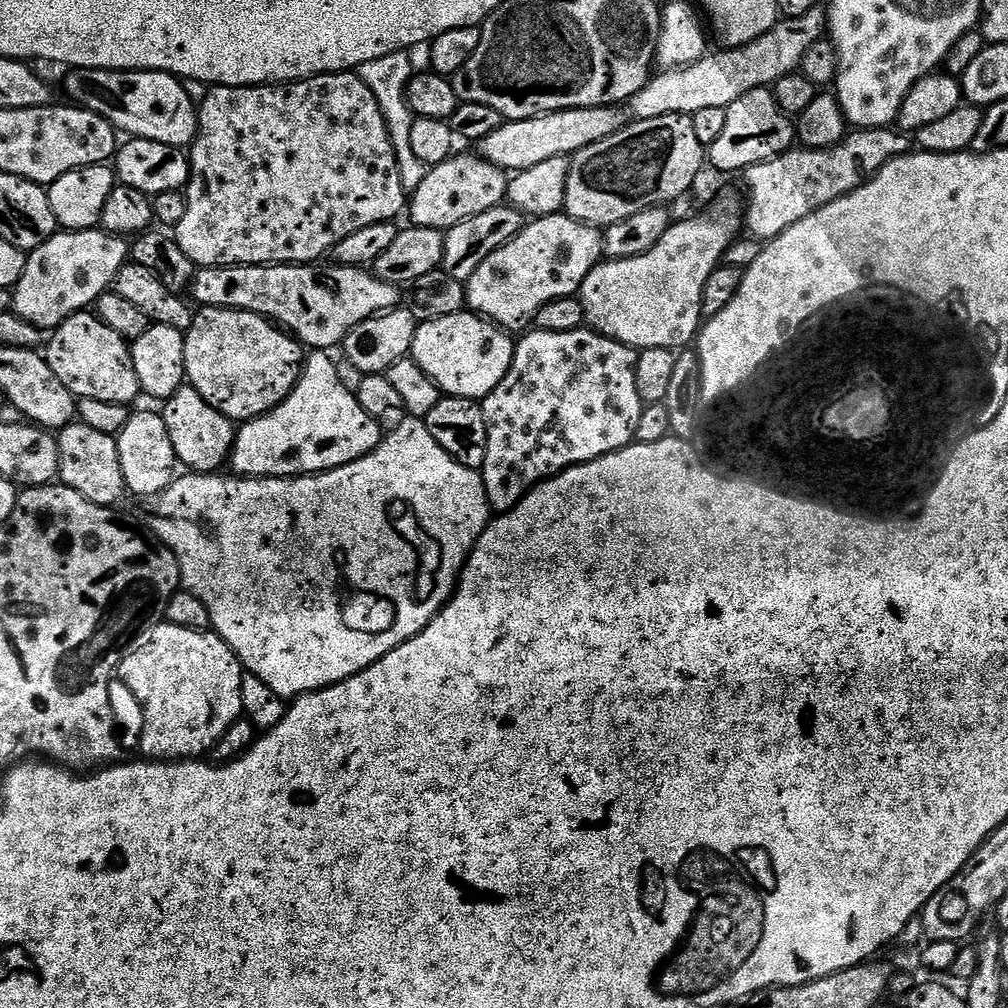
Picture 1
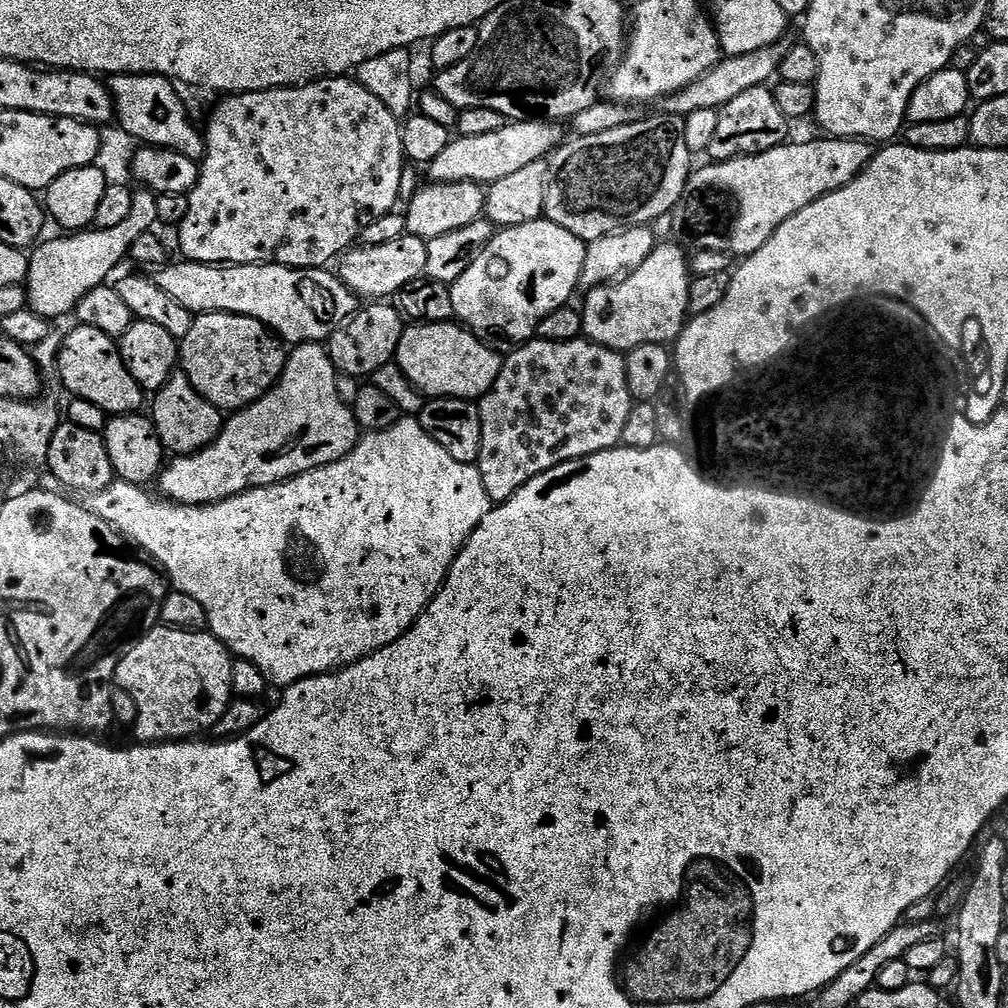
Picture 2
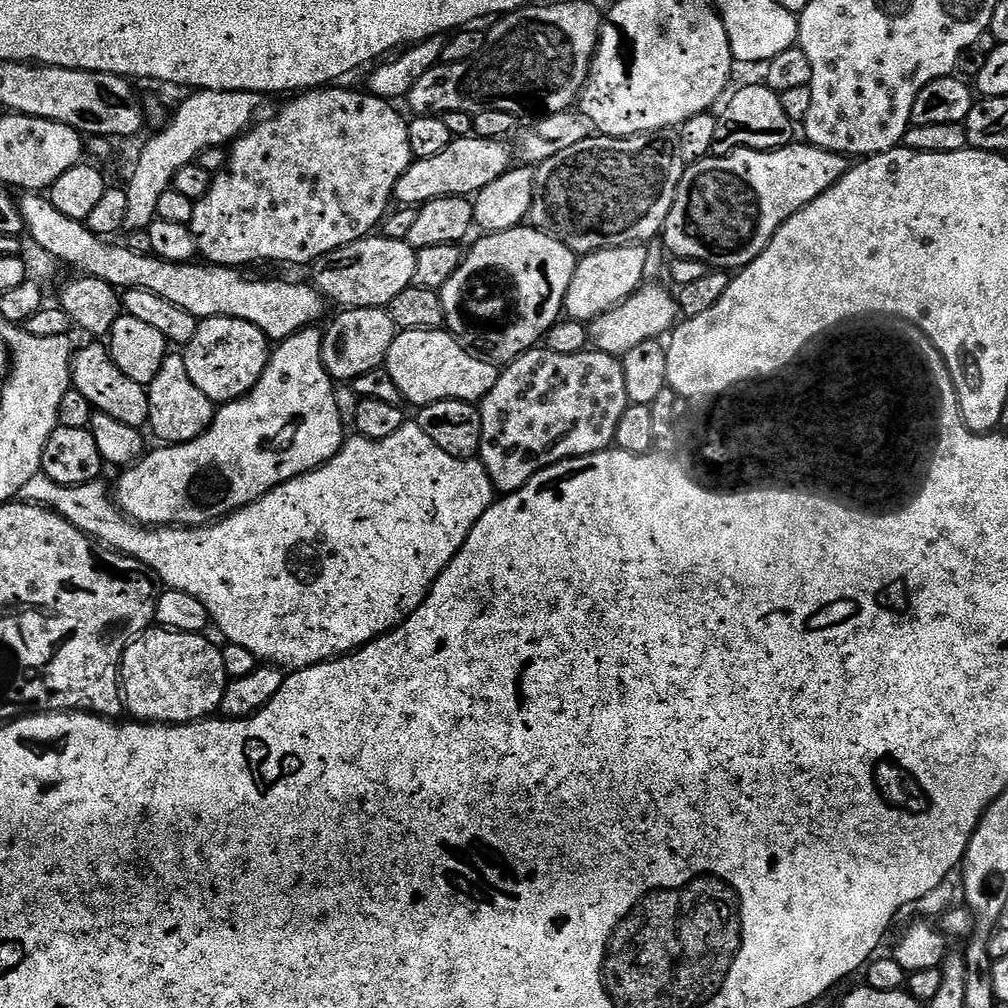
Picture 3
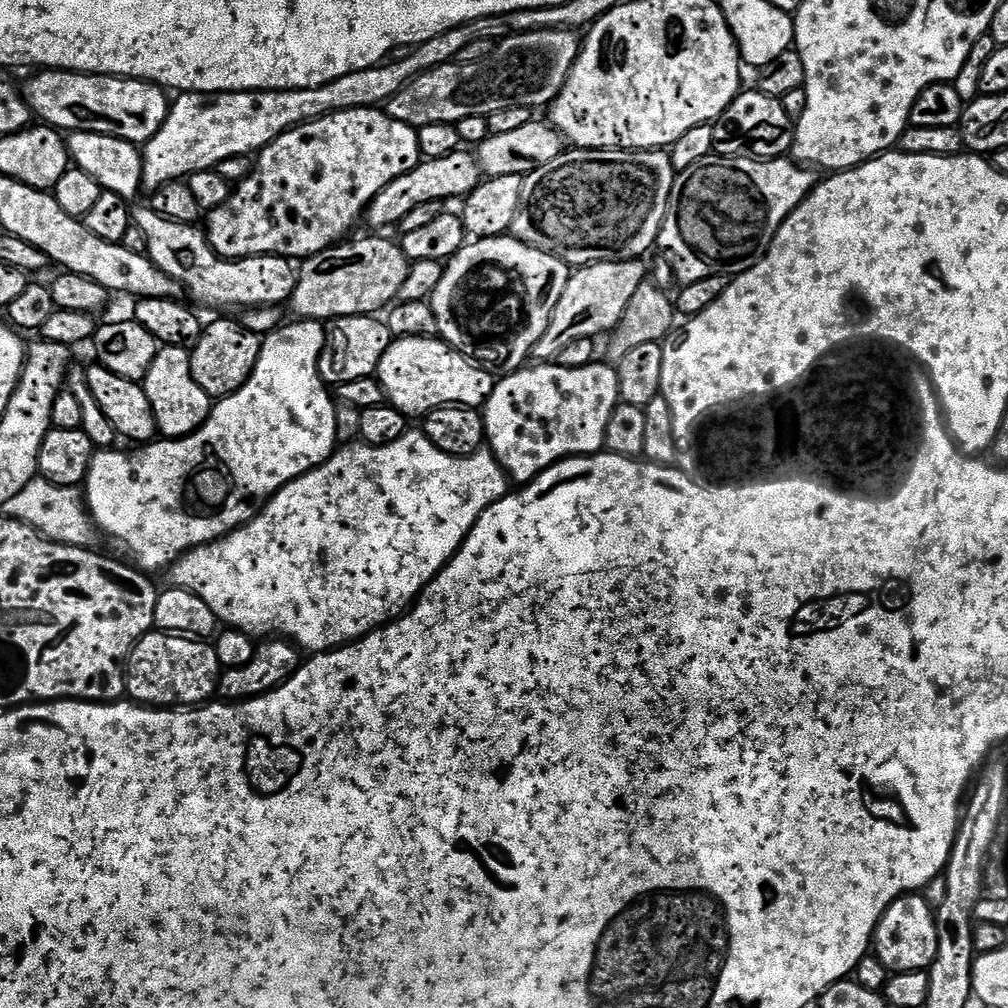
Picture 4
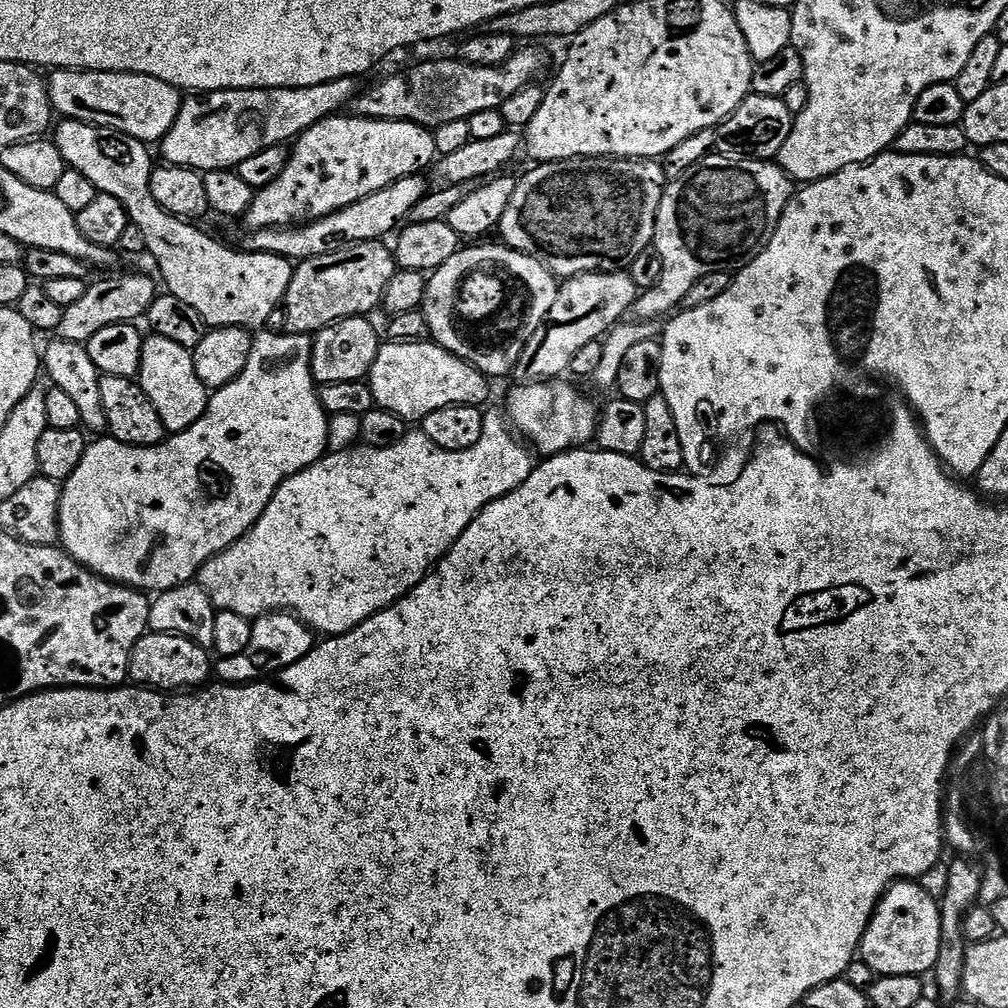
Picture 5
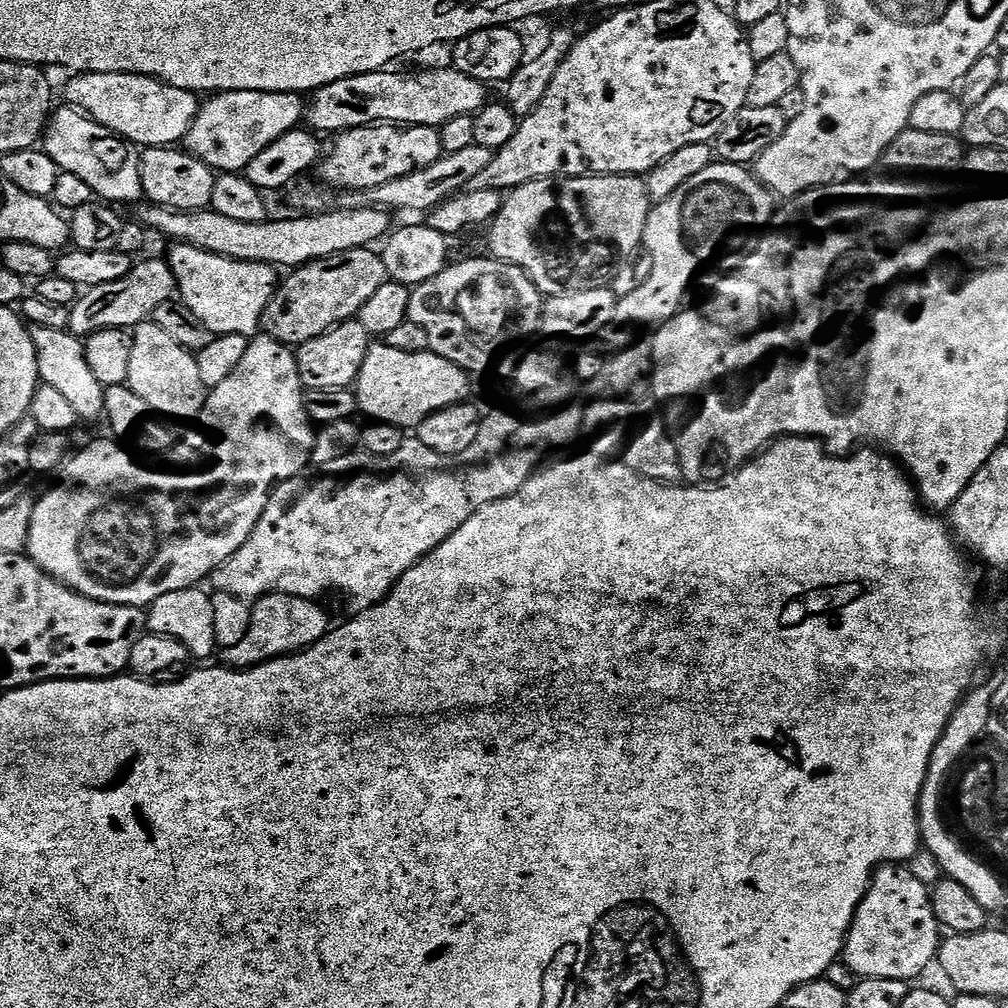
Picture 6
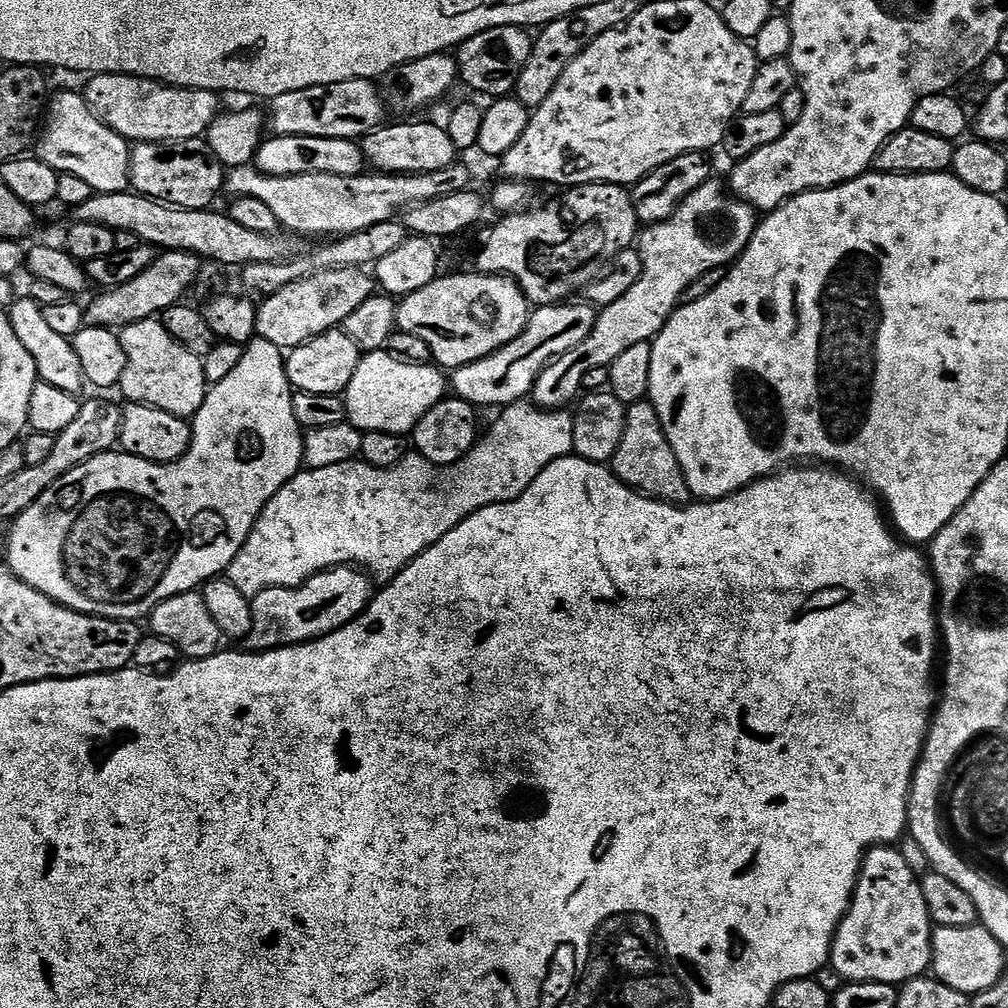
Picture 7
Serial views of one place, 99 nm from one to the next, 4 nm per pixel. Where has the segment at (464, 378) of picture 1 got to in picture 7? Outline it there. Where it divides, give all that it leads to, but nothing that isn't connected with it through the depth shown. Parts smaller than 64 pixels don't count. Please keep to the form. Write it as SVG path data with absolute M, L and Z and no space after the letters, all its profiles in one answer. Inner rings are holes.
M387 350L365 352L358 362L358 370L354 370L354 378L350 378L350 386L342 394L348 411L347 423L359 428L363 433L385 432L408 436L418 426L420 419L434 406L438 406L440 400L445 399L449 388L449 377L435 363L411 364Z

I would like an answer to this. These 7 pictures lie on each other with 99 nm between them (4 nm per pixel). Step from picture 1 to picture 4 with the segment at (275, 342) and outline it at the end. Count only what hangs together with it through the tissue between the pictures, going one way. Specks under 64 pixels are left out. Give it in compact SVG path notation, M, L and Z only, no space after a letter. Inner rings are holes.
M216 320L205 327L200 334L200 341L191 349L192 373L194 382L206 390L206 394L213 398L223 398L238 391L250 378L254 366L258 362L261 337L243 323L232 320Z

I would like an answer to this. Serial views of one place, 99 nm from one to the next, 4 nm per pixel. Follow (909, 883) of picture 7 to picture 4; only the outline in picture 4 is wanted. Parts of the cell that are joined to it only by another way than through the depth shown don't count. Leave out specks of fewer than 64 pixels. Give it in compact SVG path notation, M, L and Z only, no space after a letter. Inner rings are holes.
M920 894L899 896L882 914L874 937L874 955L885 964L889 973L919 972L931 968L938 954L938 926L933 905Z

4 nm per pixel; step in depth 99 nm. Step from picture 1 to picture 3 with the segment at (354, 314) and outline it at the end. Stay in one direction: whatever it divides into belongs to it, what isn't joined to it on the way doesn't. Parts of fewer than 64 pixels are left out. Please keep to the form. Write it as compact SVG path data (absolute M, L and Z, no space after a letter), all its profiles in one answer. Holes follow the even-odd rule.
M24 194L19 197L18 203L20 205L20 213L24 219L24 227L27 235L32 235L32 240L41 248L44 252L49 252L56 260L61 260L64 264L69 264L72 268L77 268L77 273L93 276L94 278L102 278L102 282L110 282L110 286L114 286L118 290L126 288L141 288L142 290L150 290L150 294L158 294L158 298L166 298L166 302L174 302L174 306L182 306L182 310L186 310L190 314L196 316L197 321L209 320L215 316L229 316L230 318L238 318L239 320L245 320L250 322L254 326L258 326L258 330L262 330L268 335L269 341L279 342L281 340L289 340L291 336L296 332L303 332L306 328L319 325L320 319L324 316L324 307L326 307L326 301L324 295L320 293L317 288L313 288L311 283L304 282L304 284L291 284L288 280L255 280L252 276L243 276L243 271L235 268L222 268L219 266L213 266L207 262L189 262L186 264L175 264L169 260L164 260L161 256L155 254L135 253L134 250L130 250L123 243L112 244L116 242L109 242L107 239L95 236L93 232L88 229L87 223L75 220L74 218L66 218L66 214L61 214L58 210L54 210L51 199L44 194Z

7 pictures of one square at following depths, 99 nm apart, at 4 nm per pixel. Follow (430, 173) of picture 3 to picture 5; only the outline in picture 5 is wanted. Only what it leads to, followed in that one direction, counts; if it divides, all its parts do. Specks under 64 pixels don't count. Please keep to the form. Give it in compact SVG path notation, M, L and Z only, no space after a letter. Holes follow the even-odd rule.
M417 174L402 178L354 202L354 206L346 206L326 218L314 221L313 224L302 224L291 228L263 228L257 232L249 231L248 237L242 244L243 251L278 254L287 260L299 262L335 252L338 245L365 244L371 240L383 241L388 238L384 236L390 235L391 237L408 220L410 210L414 210L416 203L426 194L426 180L422 177L423 175Z

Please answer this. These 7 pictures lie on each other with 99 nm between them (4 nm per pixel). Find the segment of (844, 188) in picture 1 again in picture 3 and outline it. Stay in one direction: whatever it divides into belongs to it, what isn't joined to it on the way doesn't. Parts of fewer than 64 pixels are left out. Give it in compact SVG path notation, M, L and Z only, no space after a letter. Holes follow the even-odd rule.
M793 142L784 148L772 148L768 152L755 152L752 148L738 148L734 152L728 152L725 156L710 154L704 160L699 160L685 167L682 178L678 182L678 190L674 194L674 206L670 206L670 214L664 223L662 241L664 240L665 246L673 252L671 253L673 257L697 260L707 264L709 269L712 270L739 270L746 267L750 262L754 262L754 258L758 258L762 254L762 250L766 250L766 246L774 238L776 231L794 214L798 214L798 210L802 210L822 194L826 194L826 190L834 187L848 173L849 167L849 157L830 150L822 150L818 146L807 142L801 142L801 144Z

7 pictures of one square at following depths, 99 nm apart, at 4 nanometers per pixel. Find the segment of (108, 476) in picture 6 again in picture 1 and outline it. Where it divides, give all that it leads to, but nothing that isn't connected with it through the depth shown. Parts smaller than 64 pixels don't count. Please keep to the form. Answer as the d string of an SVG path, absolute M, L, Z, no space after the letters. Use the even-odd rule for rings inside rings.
M324 350L313 351L305 359L294 390L276 408L265 416L239 425L236 440L232 443L230 467L240 478L259 478L262 476L311 476L317 472L329 472L335 468L346 466L366 454L370 454L379 446L382 439L381 421L374 419L362 406L358 406L358 398L354 392L346 390L336 373L337 361L331 360Z

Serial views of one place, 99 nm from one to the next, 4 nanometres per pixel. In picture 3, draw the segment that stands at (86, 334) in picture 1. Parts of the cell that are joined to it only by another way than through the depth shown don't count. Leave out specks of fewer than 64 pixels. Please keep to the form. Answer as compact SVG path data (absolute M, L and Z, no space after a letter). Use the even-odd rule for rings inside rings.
M88 342L84 349L77 351L72 357L72 386L83 394L86 402L90 402L95 411L110 414L110 418L118 418L118 422L126 422L126 426L143 429L148 424L150 402L147 387L122 374L108 353L107 347L100 342Z

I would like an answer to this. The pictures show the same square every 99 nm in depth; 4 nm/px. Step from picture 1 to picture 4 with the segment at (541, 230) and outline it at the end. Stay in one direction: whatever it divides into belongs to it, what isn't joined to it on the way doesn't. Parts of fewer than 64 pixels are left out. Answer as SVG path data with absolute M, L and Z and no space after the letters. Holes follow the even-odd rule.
M511 234L473 239L444 264L442 282L438 282L438 290L432 295L430 303L434 318L438 318L439 339L462 353L467 360L474 360L480 367L487 368L493 377L516 372L529 363L532 348L538 338L546 334L550 314L554 314L562 290L566 290L569 275L570 265L565 260L546 254Z

